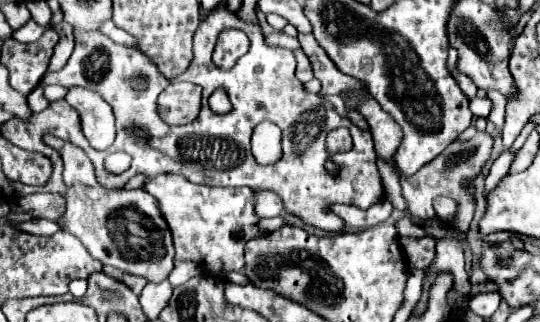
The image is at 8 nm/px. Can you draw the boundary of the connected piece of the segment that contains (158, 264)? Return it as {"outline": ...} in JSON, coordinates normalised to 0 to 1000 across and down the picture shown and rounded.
{"outline":[[[81,413],[78,438],[93,457],[100,457],[119,494],[119,568],[122,568],[126,593],[119,612],[122,661],[115,668],[115,680],[119,680],[122,711],[133,730],[141,730],[156,755],[163,786],[174,804],[181,804],[189,823],[207,823],[230,848],[267,860],[274,879],[300,879],[322,829],[322,767],[319,767],[319,730],[307,705],[307,686],[300,680],[300,668],[289,643],[289,618],[281,606],[274,606],[267,587],[248,587],[248,593],[230,593],[230,587],[196,593],[196,587],[189,587],[178,562],[170,500],[148,457],[141,457],[137,444],[126,444],[96,413]]]}

